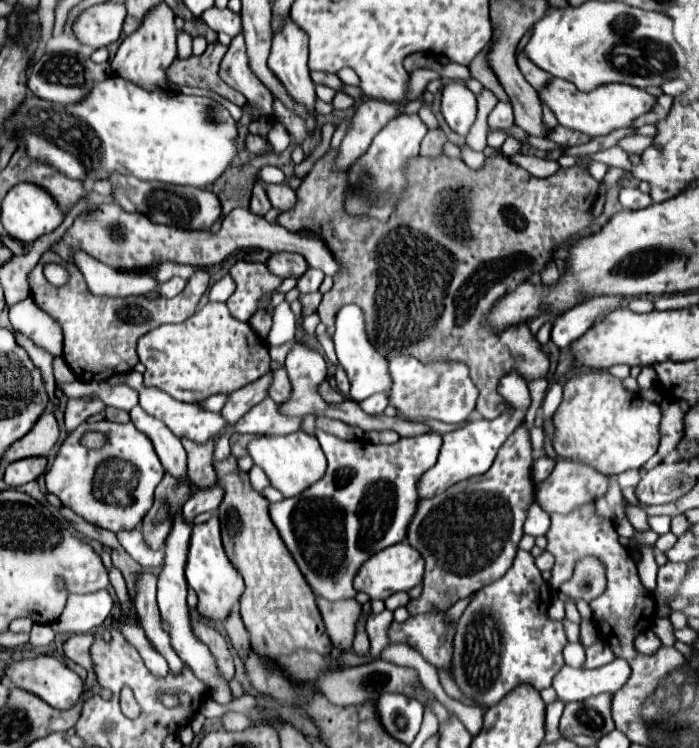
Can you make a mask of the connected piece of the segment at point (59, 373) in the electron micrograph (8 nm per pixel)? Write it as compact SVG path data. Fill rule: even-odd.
M56 358L56 362L54 362L54 378L58 382L74 382L76 380L72 370L68 368L68 364L64 360L60 360L60 358Z

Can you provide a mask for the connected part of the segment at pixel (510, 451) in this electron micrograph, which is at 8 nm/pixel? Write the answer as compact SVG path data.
M522 426L500 448L492 468L476 478L450 486L444 494L422 498L408 528L408 542L426 560L422 596L408 602L410 614L428 612L434 606L448 610L456 600L466 598L502 578L512 566L528 508L534 504L536 486L532 480L530 434Z

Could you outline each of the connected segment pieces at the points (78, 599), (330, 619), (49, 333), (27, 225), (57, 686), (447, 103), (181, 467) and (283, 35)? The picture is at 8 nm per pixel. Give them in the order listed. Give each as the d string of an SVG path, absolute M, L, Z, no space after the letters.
M98 590L92 594L70 594L68 604L62 612L62 616L52 624L52 630L56 634L70 632L92 632L92 628L98 628L104 624L104 620L110 616L114 608L114 598L108 590Z
M324 598L316 600L316 604L332 646L340 652L350 652L356 634L356 620L360 618L362 606L356 600L328 602Z
M30 296L24 298L24 302L16 302L16 306L10 306L8 316L14 330L24 332L54 358L62 356L62 330L58 322L52 320L44 310L40 310Z
M22 182L20 186L14 186L6 198L2 200L2 224L4 224L4 230L26 242L26 244L32 244L34 240L38 240L40 236L56 230L64 220L64 214L60 212L60 208L56 206L54 198L40 186L36 184L28 184L28 182Z
M46 654L26 658L26 660L18 660L18 662L10 664L10 666L6 666L4 676L10 680L12 686L22 688L22 690L26 690L30 694L36 694L40 700L48 702L52 708L58 708L58 710L72 708L78 702L78 698L82 694L82 688L84 688L80 676L72 668L62 664L54 656L46 656Z
M460 82L446 84L442 90L442 116L456 134L466 136L476 120L476 96Z
M134 406L130 410L130 416L132 416L134 426L150 438L164 468L176 478L184 478L186 476L186 450L182 442L168 430L168 426L164 426L164 422L146 414L142 406Z
M288 20L284 30L280 34L274 36L272 40L272 52L268 58L268 68L274 72L274 76L282 82L282 86L286 88L288 96L306 108L308 114L316 112L316 84L310 78L310 70L308 70L308 36L292 22Z

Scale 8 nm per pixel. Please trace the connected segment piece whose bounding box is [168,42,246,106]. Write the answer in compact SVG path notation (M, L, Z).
M216 42L216 44L208 44L202 56L192 56L188 60L176 58L176 62L168 68L168 78L178 86L206 88L238 106L244 106L246 104L244 94L240 94L238 90L232 90L226 82L220 82L220 76L218 76L220 62L226 52L228 52L228 46Z

